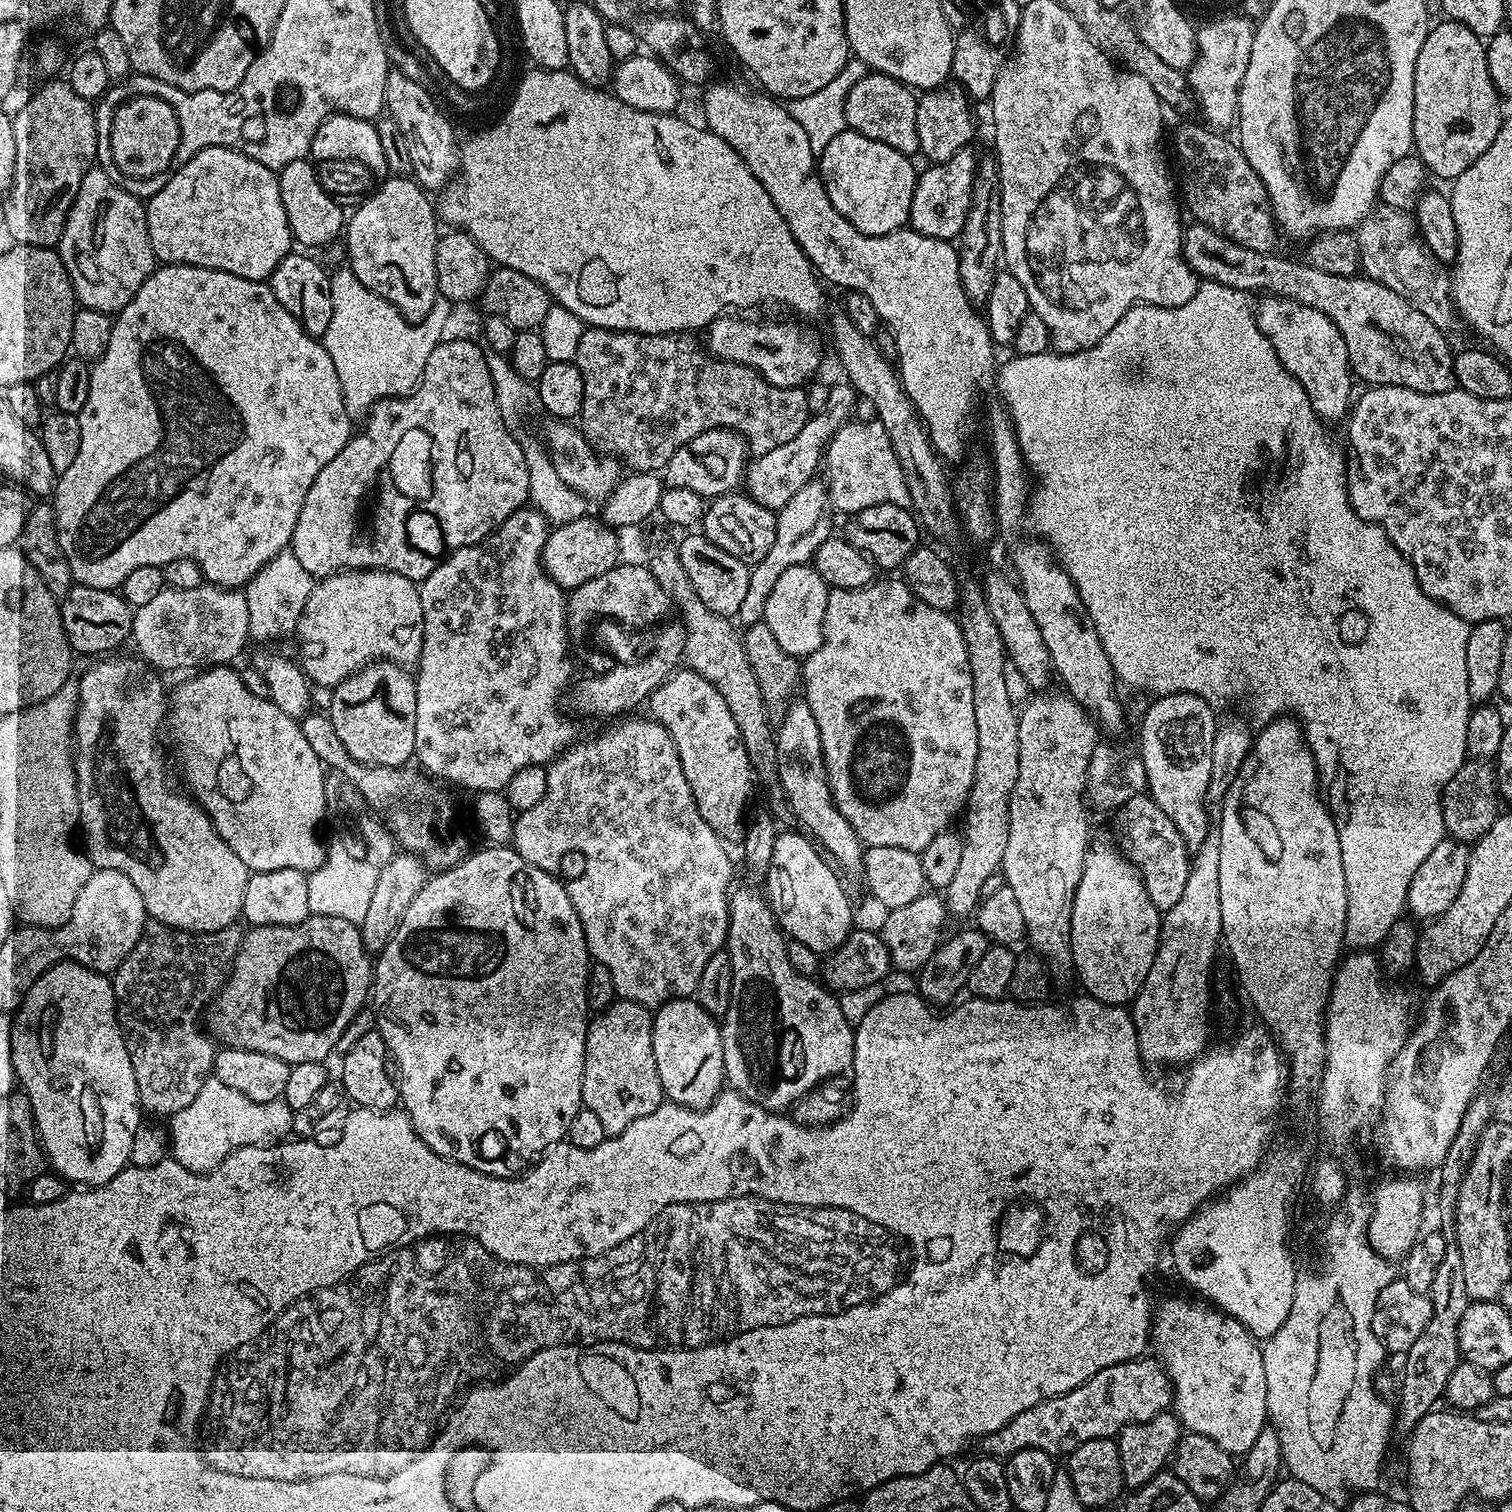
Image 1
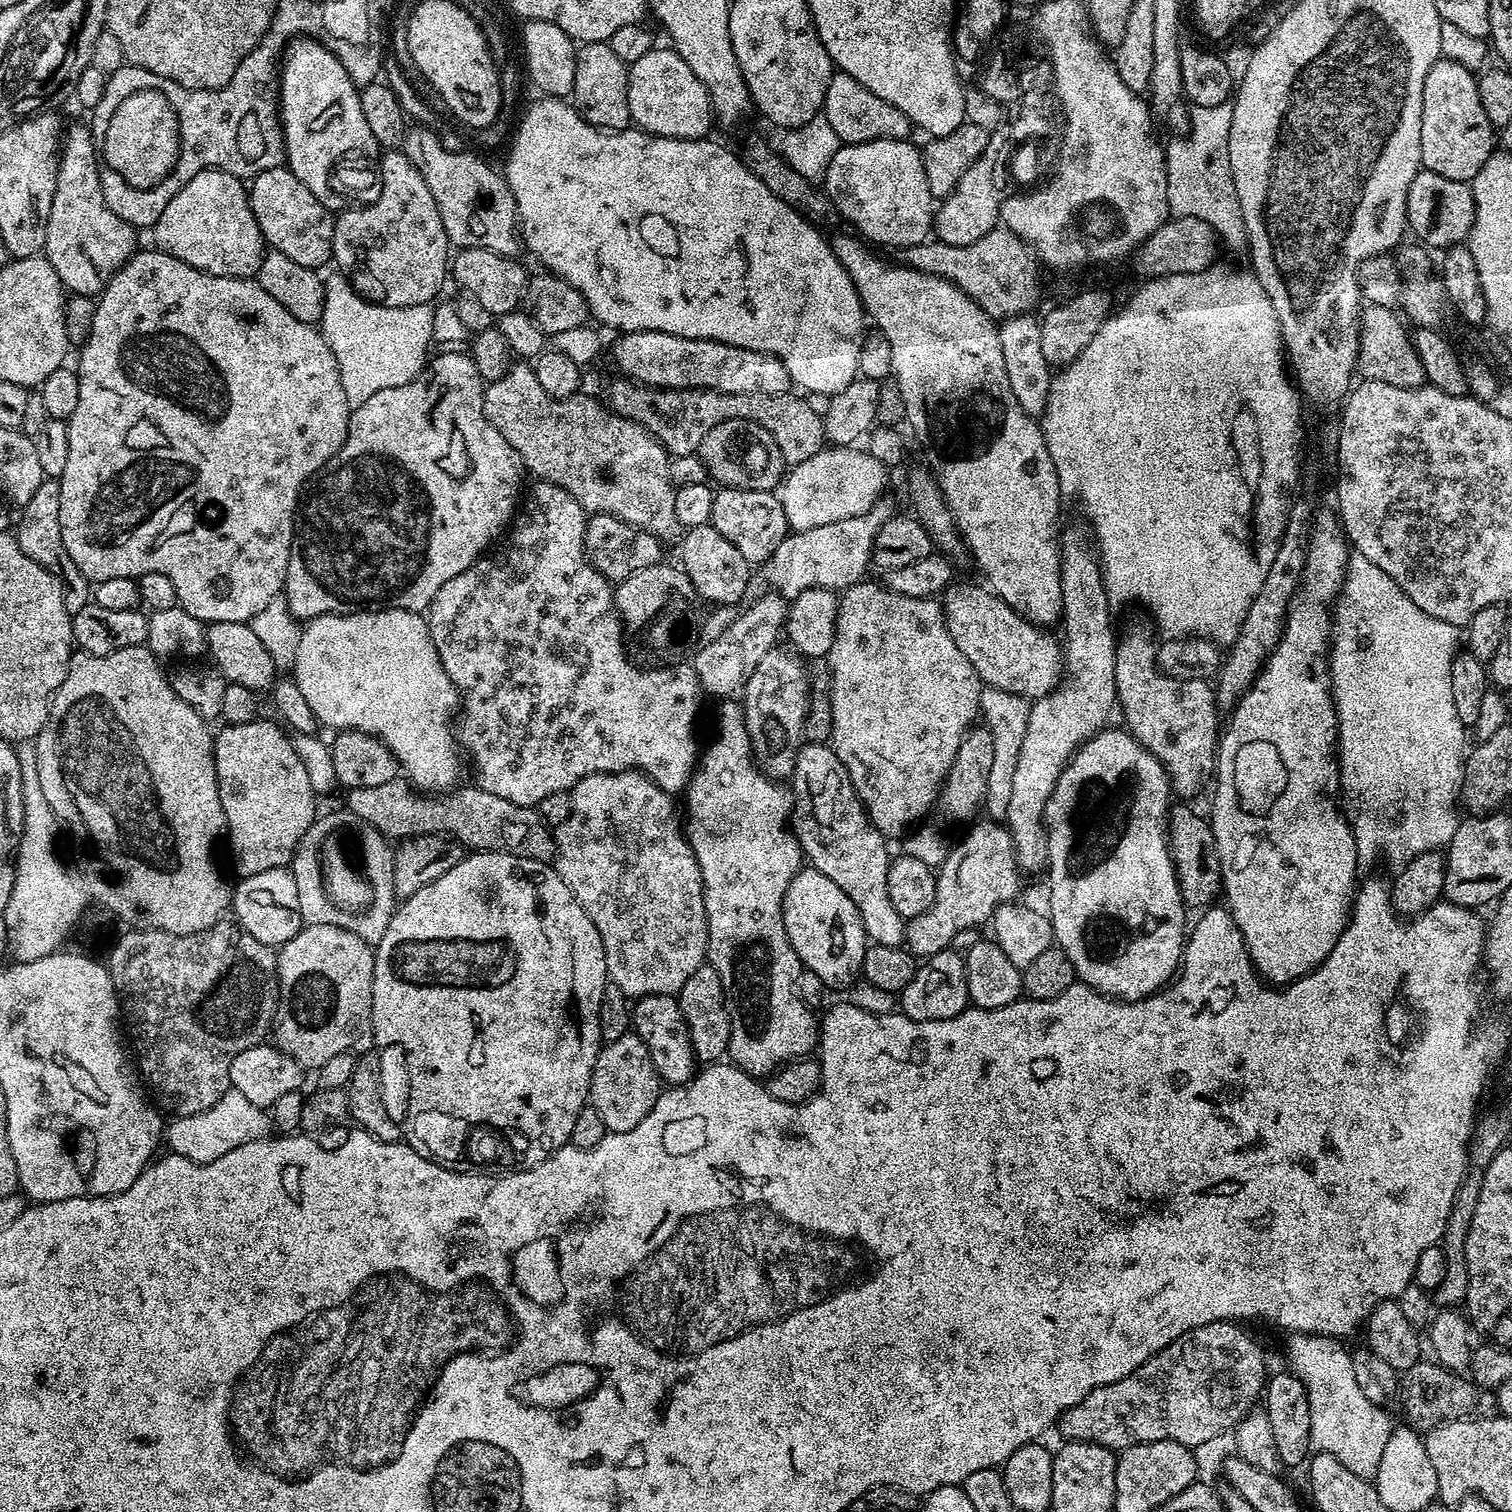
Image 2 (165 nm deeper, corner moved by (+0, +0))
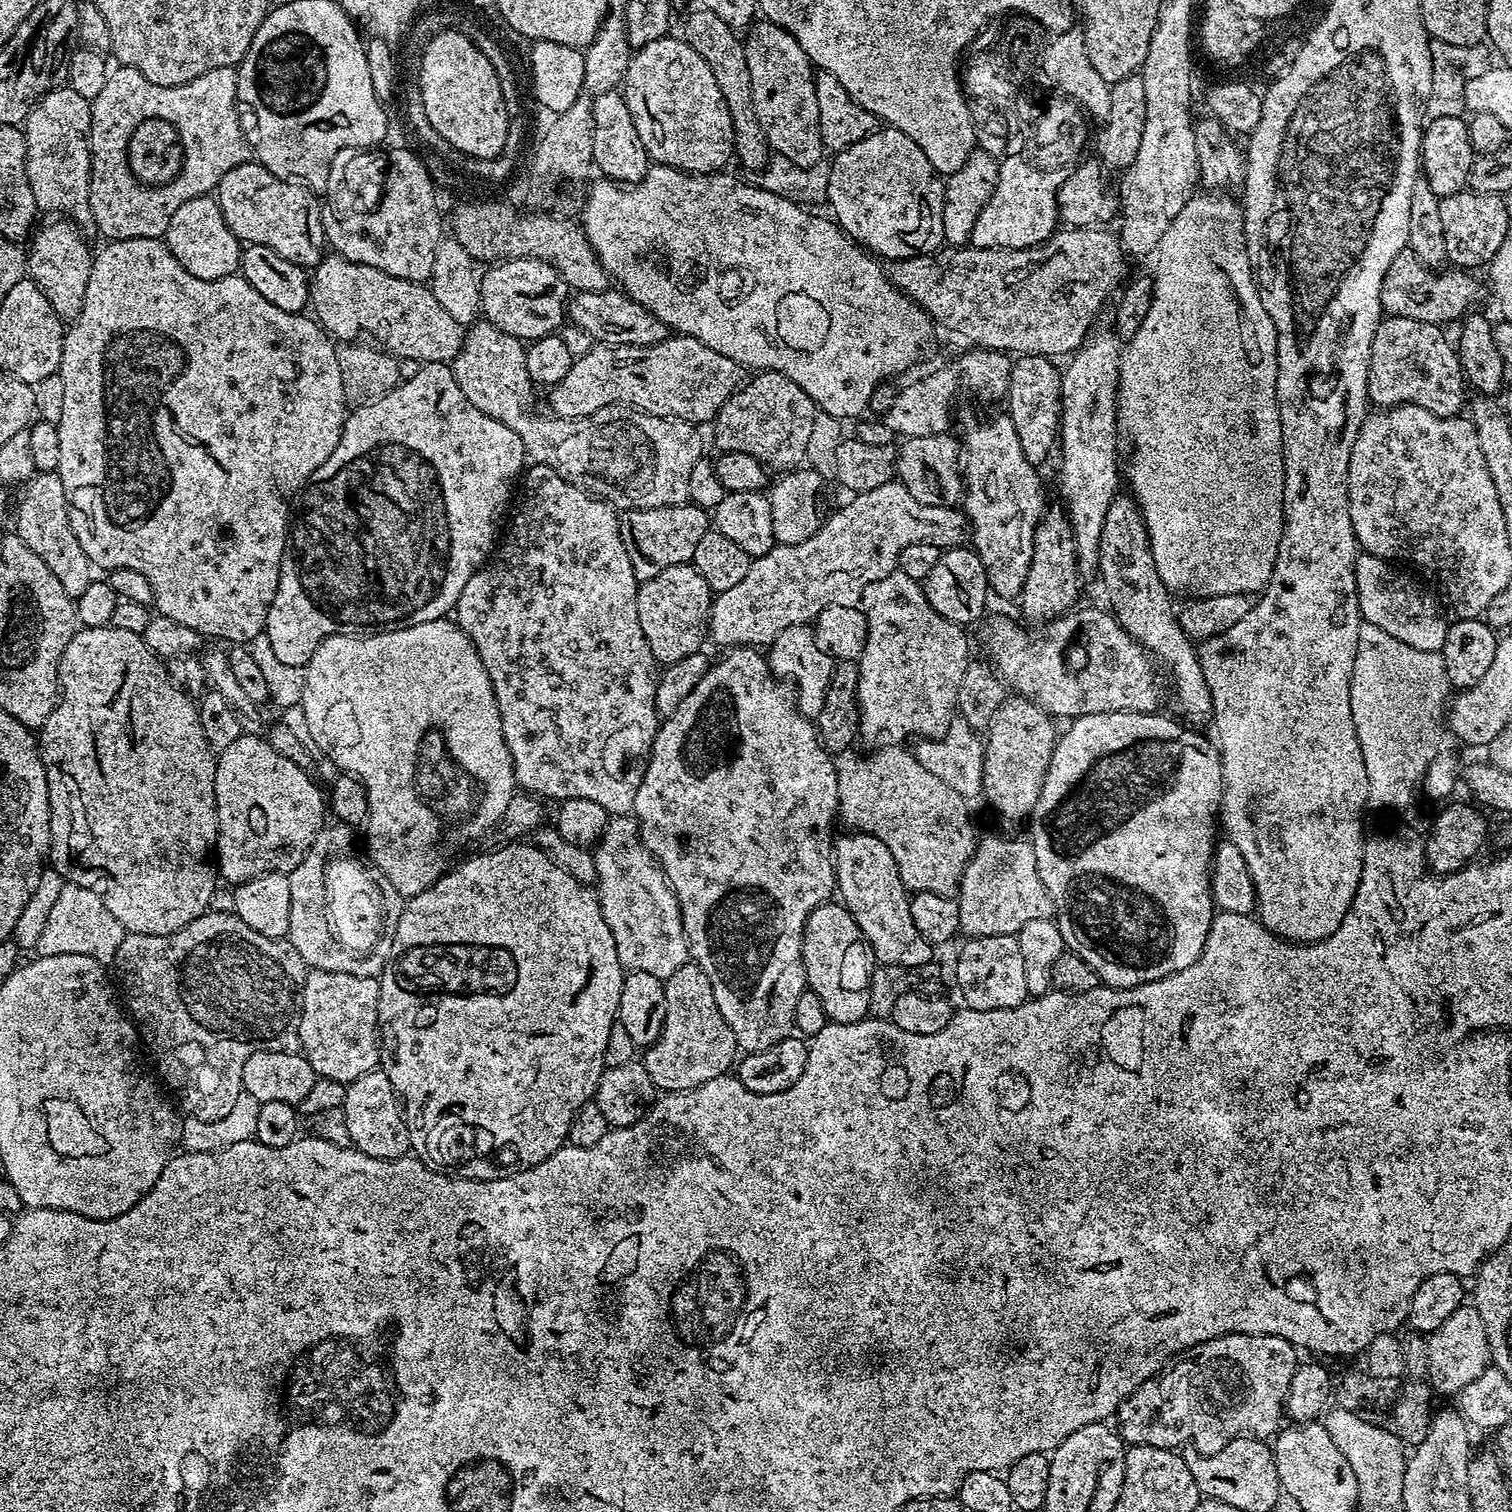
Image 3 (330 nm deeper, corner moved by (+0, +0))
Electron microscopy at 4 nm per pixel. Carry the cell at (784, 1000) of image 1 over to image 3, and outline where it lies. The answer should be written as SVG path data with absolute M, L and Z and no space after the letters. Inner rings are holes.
M732 646L725 652L728 653L717 664L716 661L709 663L702 680L679 703L678 708L663 717L664 725L652 740L652 753L646 756L644 777L638 786L638 794L634 794L631 815L640 826L644 844L660 861L668 885L676 891L691 963L698 965L702 974L710 978L710 986L714 986L714 1002L718 1002L718 1010L722 1010L726 1026L734 1030L737 1049L747 1054L766 1050L766 1046L782 1042L793 1031L794 1005L798 1002L798 994L806 990L802 958L804 927L812 911L829 903L834 896L836 868L832 865L832 823L837 823L840 799L835 759L820 744L817 725L800 713L795 691L791 687L788 689L784 685L787 683L771 672L763 651L752 646Z

